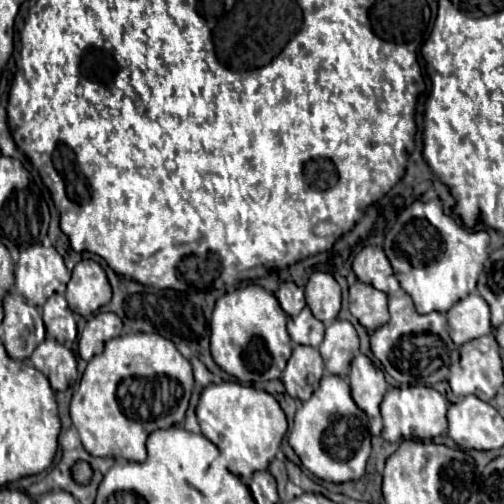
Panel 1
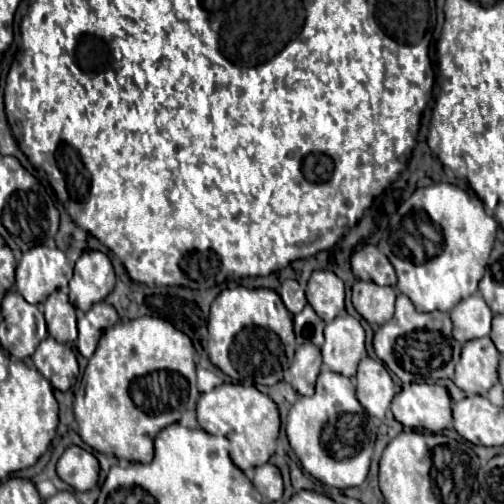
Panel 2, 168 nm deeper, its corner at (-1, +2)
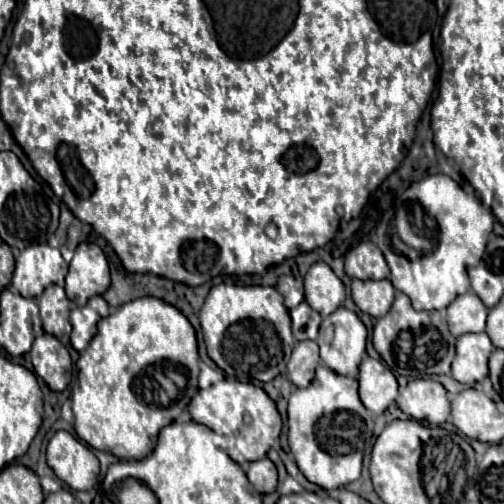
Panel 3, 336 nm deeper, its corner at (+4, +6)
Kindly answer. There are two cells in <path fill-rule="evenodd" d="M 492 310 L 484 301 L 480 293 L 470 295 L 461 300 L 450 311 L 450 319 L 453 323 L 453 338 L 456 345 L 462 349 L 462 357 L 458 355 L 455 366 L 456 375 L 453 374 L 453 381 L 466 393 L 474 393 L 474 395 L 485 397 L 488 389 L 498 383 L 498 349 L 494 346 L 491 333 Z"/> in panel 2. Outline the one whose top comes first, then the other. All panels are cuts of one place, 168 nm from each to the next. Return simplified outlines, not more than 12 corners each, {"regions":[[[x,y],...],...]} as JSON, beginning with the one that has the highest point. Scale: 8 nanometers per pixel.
{"regions":[[[480,293],[450,311],[456,345],[490,336],[492,310]],[[489,336],[460,345],[453,381],[485,397],[498,383],[498,349]]]}

